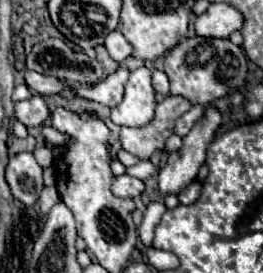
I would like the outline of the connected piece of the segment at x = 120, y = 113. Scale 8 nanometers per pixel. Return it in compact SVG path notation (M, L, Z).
M141 66L131 72L123 102L111 108L111 120L119 126L145 126L155 116L155 104L151 70Z

